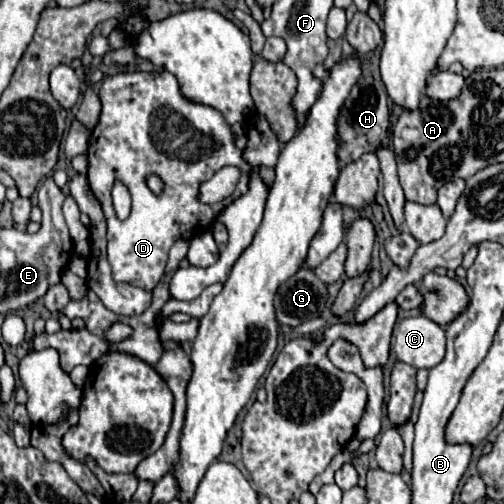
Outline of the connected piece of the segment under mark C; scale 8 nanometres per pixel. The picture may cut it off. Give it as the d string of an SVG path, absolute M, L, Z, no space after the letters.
M426 316L404 318L394 328L394 352L400 362L430 370L444 358L444 330Z

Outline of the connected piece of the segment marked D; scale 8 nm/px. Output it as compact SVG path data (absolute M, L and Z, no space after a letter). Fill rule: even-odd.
M166 70L124 72L108 76L104 78L98 96L102 102L102 114L92 130L88 148L88 184L108 218L108 260L112 266L112 276L116 282L128 282L152 290L164 276L168 250L172 248L172 244L176 240L192 240L204 234L230 202L248 192L250 168L242 160L242 150L234 146L234 134L224 116L216 108L188 100L180 90L178 78ZM224 166L240 168L240 180L232 196L216 204L198 202L198 186L210 180ZM152 174L156 174L164 182L164 190L158 196L148 188L148 176ZM118 180L124 182L124 186L132 194L132 214L126 220L118 220L112 206L112 188Z

